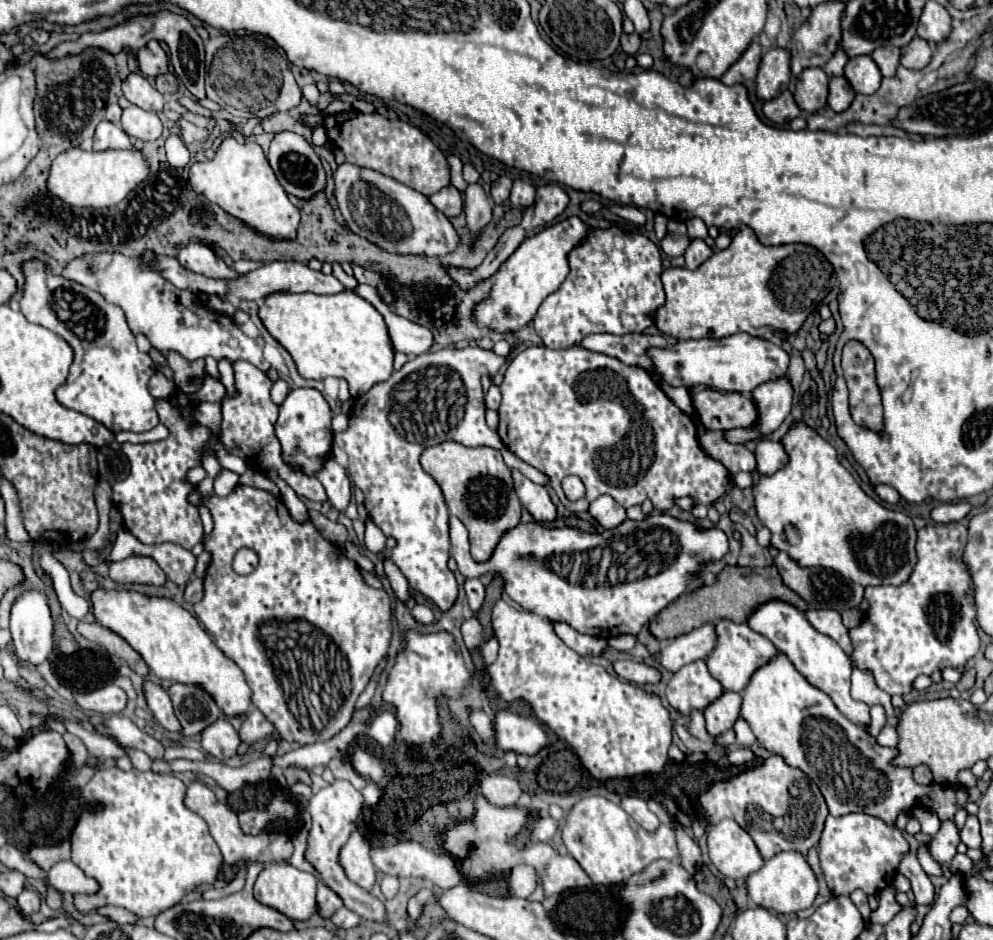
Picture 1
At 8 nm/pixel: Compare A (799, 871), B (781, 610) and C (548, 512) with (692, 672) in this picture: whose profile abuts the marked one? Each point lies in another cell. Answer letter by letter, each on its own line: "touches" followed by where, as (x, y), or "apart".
A: apart
B: apart
C: apart

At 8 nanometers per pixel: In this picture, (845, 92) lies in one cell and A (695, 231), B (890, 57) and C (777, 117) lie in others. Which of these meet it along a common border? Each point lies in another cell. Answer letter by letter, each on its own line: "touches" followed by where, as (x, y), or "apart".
A: apart
B: apart
C: apart

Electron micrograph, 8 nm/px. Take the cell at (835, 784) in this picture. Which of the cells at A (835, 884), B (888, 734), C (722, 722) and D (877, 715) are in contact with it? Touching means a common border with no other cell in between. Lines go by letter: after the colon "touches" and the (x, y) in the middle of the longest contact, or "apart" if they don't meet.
A: touches (866, 814)
B: touches (883, 746)
C: touches (740, 705)
D: touches (870, 733)

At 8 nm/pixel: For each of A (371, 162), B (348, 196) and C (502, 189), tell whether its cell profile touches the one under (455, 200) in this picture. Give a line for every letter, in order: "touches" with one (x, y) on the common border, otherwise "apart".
A: touches (439, 190)
B: touches (437, 208)
C: apart

